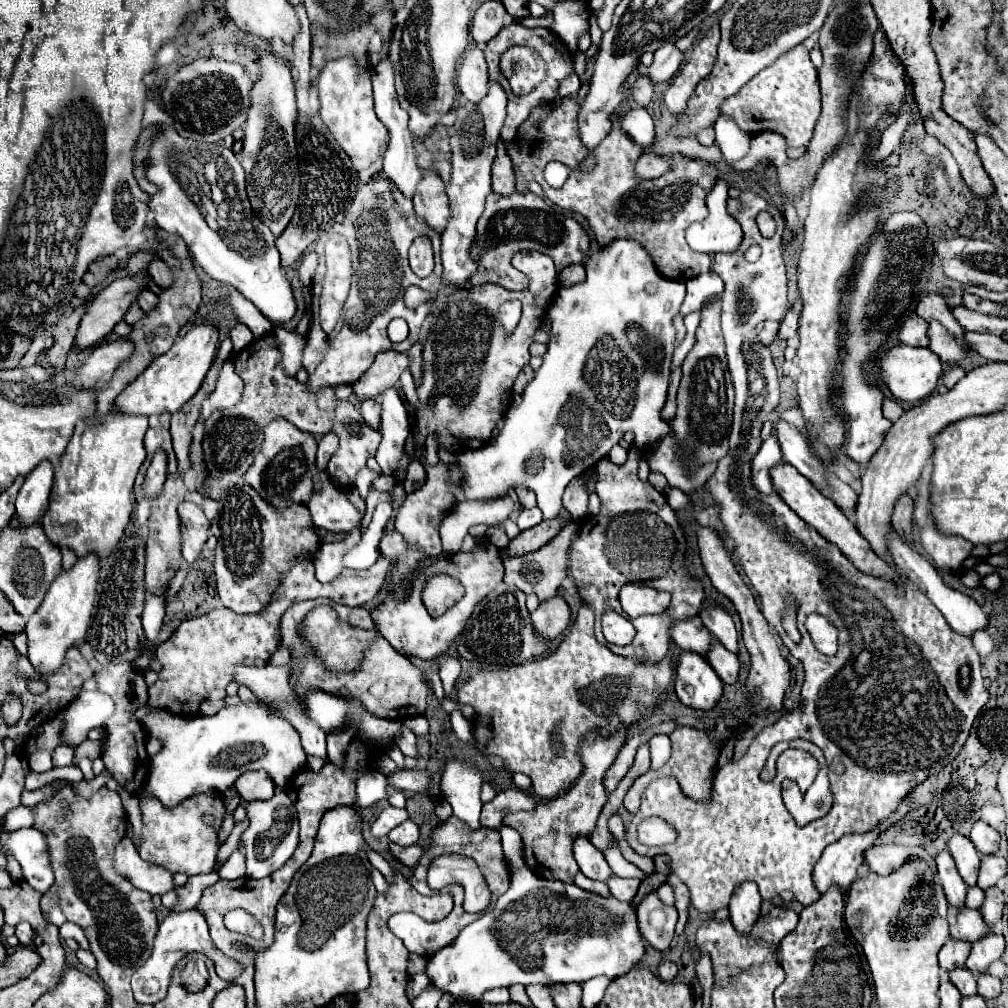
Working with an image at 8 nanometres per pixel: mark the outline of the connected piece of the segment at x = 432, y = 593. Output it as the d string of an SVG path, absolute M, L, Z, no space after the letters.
M438 575L426 583L422 599L430 615L440 617L452 603L456 603L456 599L460 599L460 595L464 595L464 589L456 579L448 575Z

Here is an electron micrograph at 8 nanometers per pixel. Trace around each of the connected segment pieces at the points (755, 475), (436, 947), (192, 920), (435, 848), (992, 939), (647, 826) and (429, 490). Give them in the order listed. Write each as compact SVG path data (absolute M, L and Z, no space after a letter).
M772 433L760 447L760 451L756 453L754 461L752 461L752 481L756 483L758 491L764 493L772 493L774 485L772 485L772 477L770 477L770 469L780 465L784 461L782 449L778 445L778 437L776 433Z
M450 884L446 887L446 891L450 891L450 893L454 895L454 909L452 909L452 913L450 913L446 919L442 919L442 921L426 923L424 919L420 919L420 917L414 915L414 913L396 913L396 915L392 915L392 917L388 919L388 927L392 929L392 933L394 933L396 937L400 937L400 939L404 941L404 945L408 947L410 953L416 953L416 955L422 955L422 957L434 955L434 953L440 951L442 947L448 947L448 945L456 939L456 935L458 935L466 925L470 925L476 917L480 917L480 913L466 913L466 911L464 911L464 890L462 886Z
M196 907L188 909L188 911L172 911L168 913L168 917L160 923L160 929L156 933L156 939L154 939L154 951L152 951L152 957L134 971L132 975L132 991L136 995L136 1001L138 1003L158 1003L166 997L166 991L168 991L168 985L170 985L170 977L172 977L172 971L176 967L176 963L188 955L188 953L204 953L210 961L216 963L216 969L240 969L240 963L236 963L234 959L226 957L222 951L214 951L214 945L212 945L212 939L210 939L210 933L208 933L208 923L206 923L206 917L202 911L198 911Z
M450 817L444 825L436 827L434 833L432 833L432 843L430 843L430 847L428 847L426 853L422 855L420 863L414 867L414 875L408 879L408 881L412 883L412 887L422 895L434 894L434 891L432 891L427 884L427 871L430 863L432 863L432 859L438 857L438 853L460 853L460 855L472 857L472 859L478 863L478 867L480 867L480 871L482 871L482 875L484 875L488 887L490 887L490 893L492 893L492 903L490 903L490 905L494 905L496 899L508 891L510 873L508 873L508 867L506 867L506 859L504 859L504 853L502 853L500 835L498 835L496 829L472 831L472 829L468 829L466 823L462 823L462 821L456 819L456 817Z
M988 933L972 943L972 951L966 959L966 967L970 971L976 971L976 975L988 971L988 965L996 959L1000 959L1004 951L1004 935Z
M650 817L644 819L638 825L638 841L646 845L668 845L678 839L678 831L670 825L664 823L662 817Z
M436 465L436 467L426 467L426 473L428 473L428 479L426 479L426 485L420 487L418 491L414 491L412 495L406 497L404 505L398 509L398 515L396 515L396 529L410 541L410 543L416 543L420 549L424 549L424 553L428 557L440 557L442 555L442 541L440 541L440 535L438 535L438 525L440 521L454 509L454 495L448 491L448 483L454 481L458 483L460 481L460 471L458 467L454 465Z

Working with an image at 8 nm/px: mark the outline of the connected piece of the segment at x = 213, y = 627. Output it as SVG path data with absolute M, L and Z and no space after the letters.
M380 557L370 569L366 571L352 571L344 569L342 575L330 583L320 583L314 575L312 561L296 563L282 579L280 587L274 591L272 601L264 611L254 615L236 615L226 607L218 607L208 615L182 621L176 633L158 647L158 661L162 665L158 673L158 681L150 687L148 703L154 707L168 709L174 715L192 717L192 715L214 715L224 707L224 689L232 681L230 667L234 663L244 665L266 665L272 653L278 649L280 641L276 635L280 633L280 619L284 611L302 599L316 599L328 597L334 603L358 607L376 597L382 589L386 575L392 569L392 559Z

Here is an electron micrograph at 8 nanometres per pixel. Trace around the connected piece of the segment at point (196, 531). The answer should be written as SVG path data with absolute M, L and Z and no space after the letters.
M182 501L178 507L178 515L182 525L182 557L188 563L194 563L208 539L210 521L206 519L202 507L192 501Z

